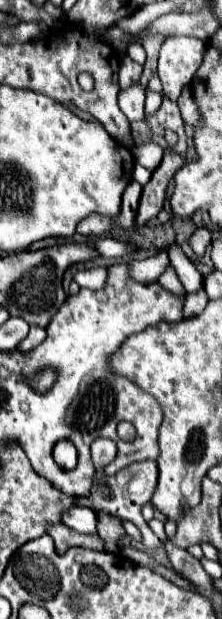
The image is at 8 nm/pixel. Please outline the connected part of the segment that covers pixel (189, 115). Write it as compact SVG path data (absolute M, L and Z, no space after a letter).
M189 87L183 89L183 93L181 93L181 97L179 97L177 103L179 103L179 109L181 109L183 119L185 119L189 125L195 127L195 123L197 123L197 119L199 119L199 111L197 111L197 105L195 105L195 101L193 101L193 95L191 95L191 89L189 89Z

